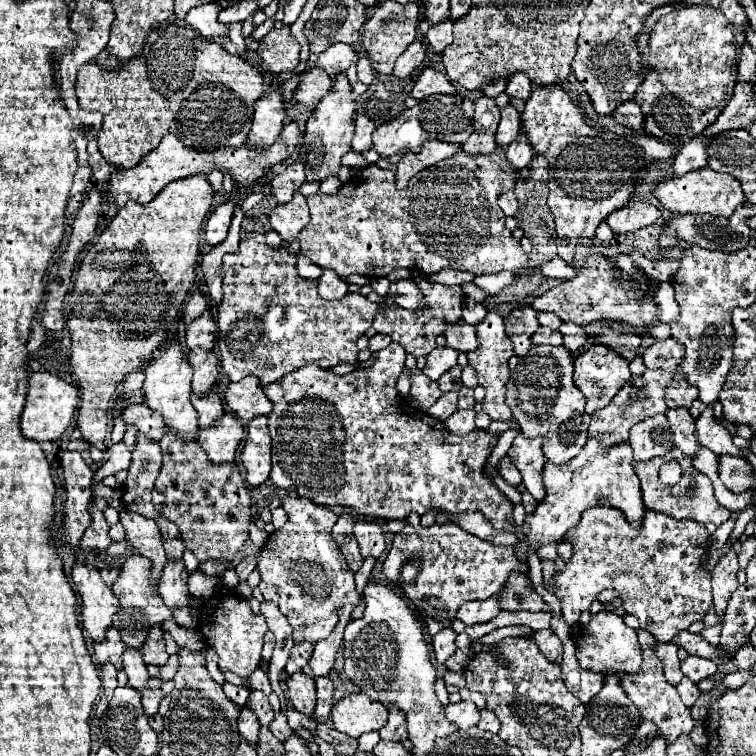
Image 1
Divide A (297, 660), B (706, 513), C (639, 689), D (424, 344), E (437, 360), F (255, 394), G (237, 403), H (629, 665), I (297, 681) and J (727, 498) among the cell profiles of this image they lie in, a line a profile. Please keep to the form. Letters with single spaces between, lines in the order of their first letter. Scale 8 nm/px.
A
B
C
D
E
F G
H
I
J

